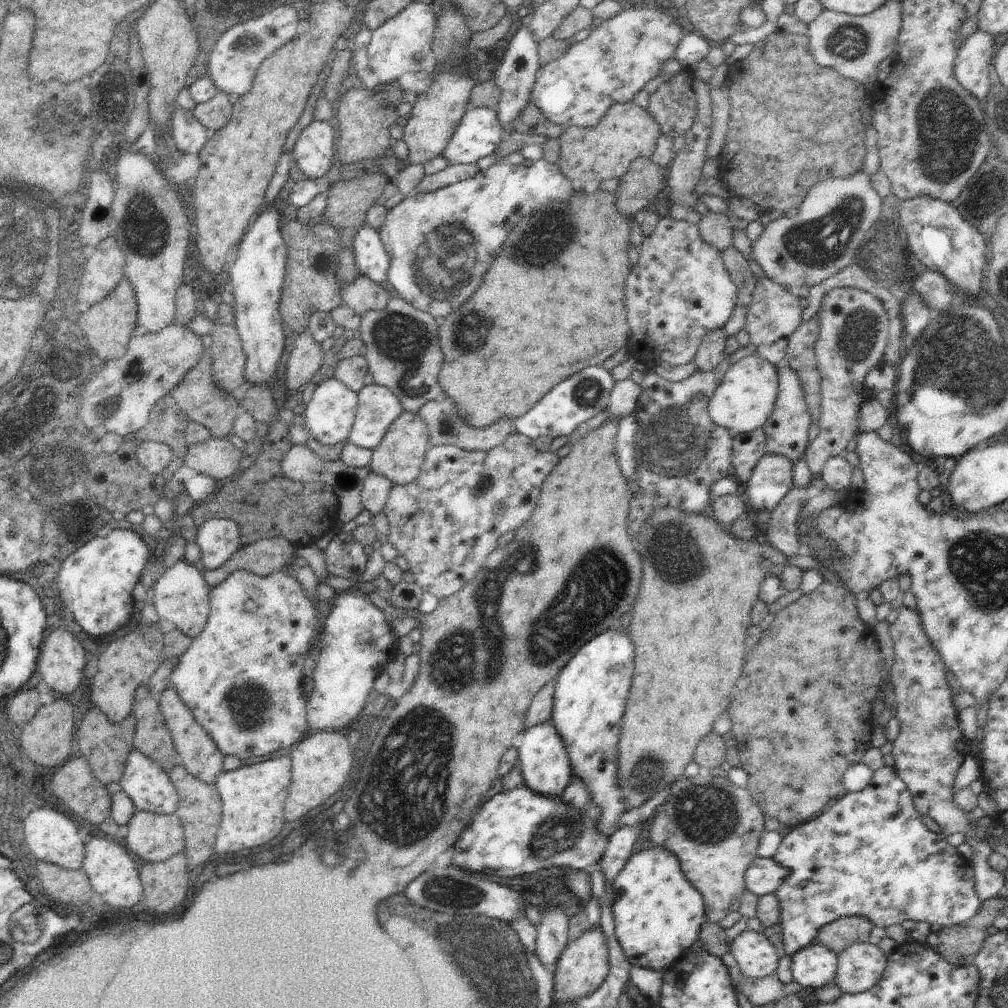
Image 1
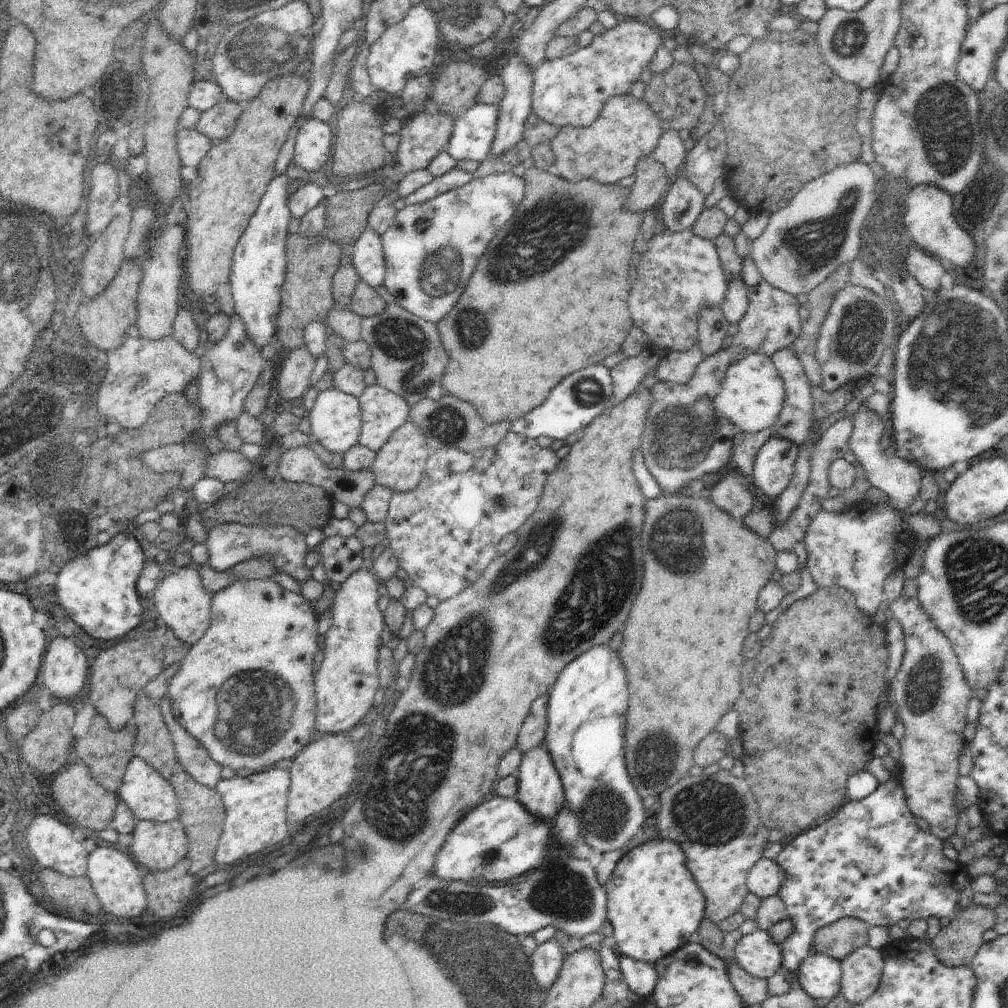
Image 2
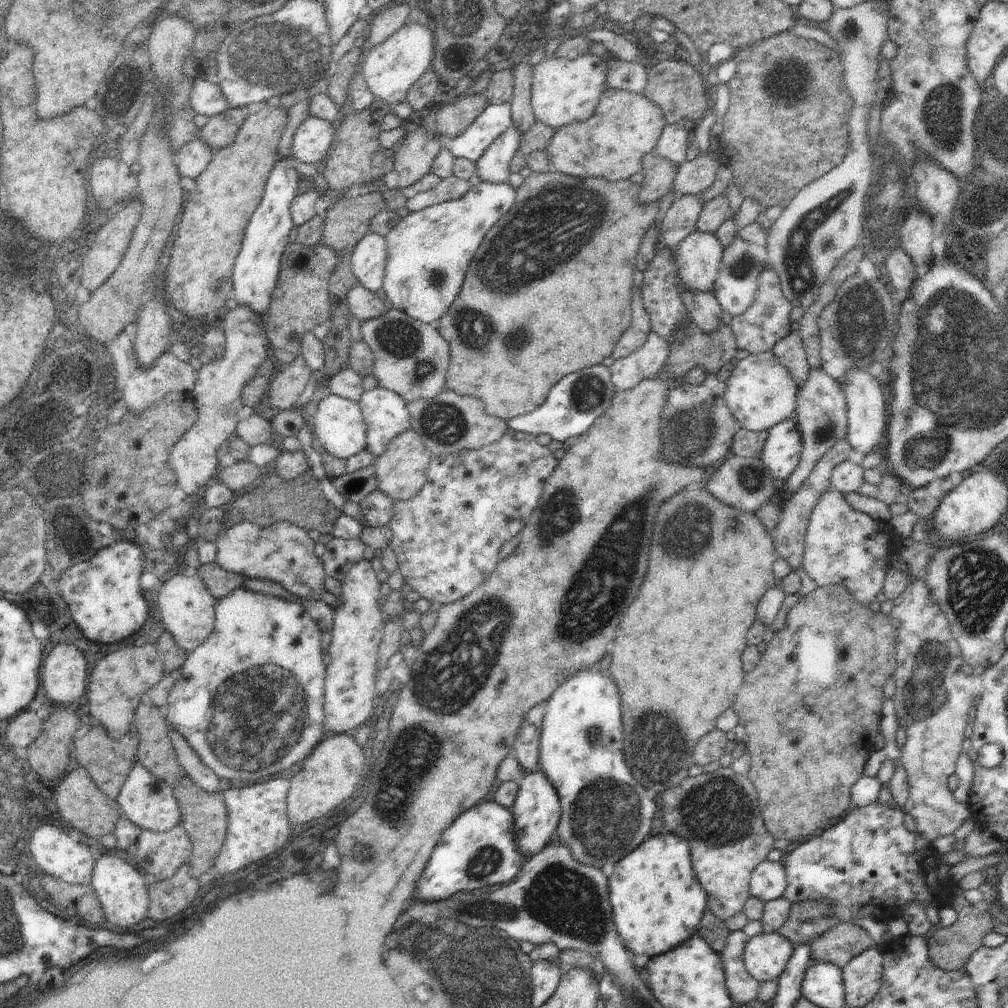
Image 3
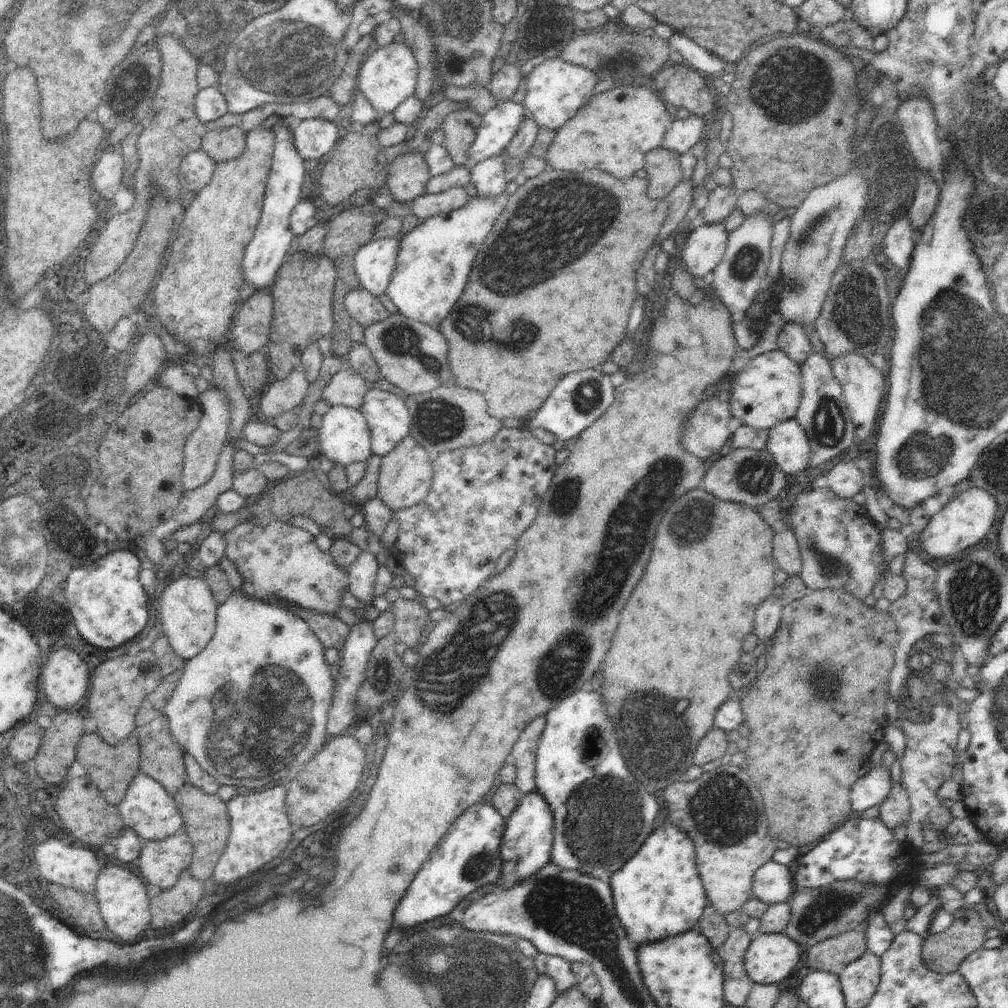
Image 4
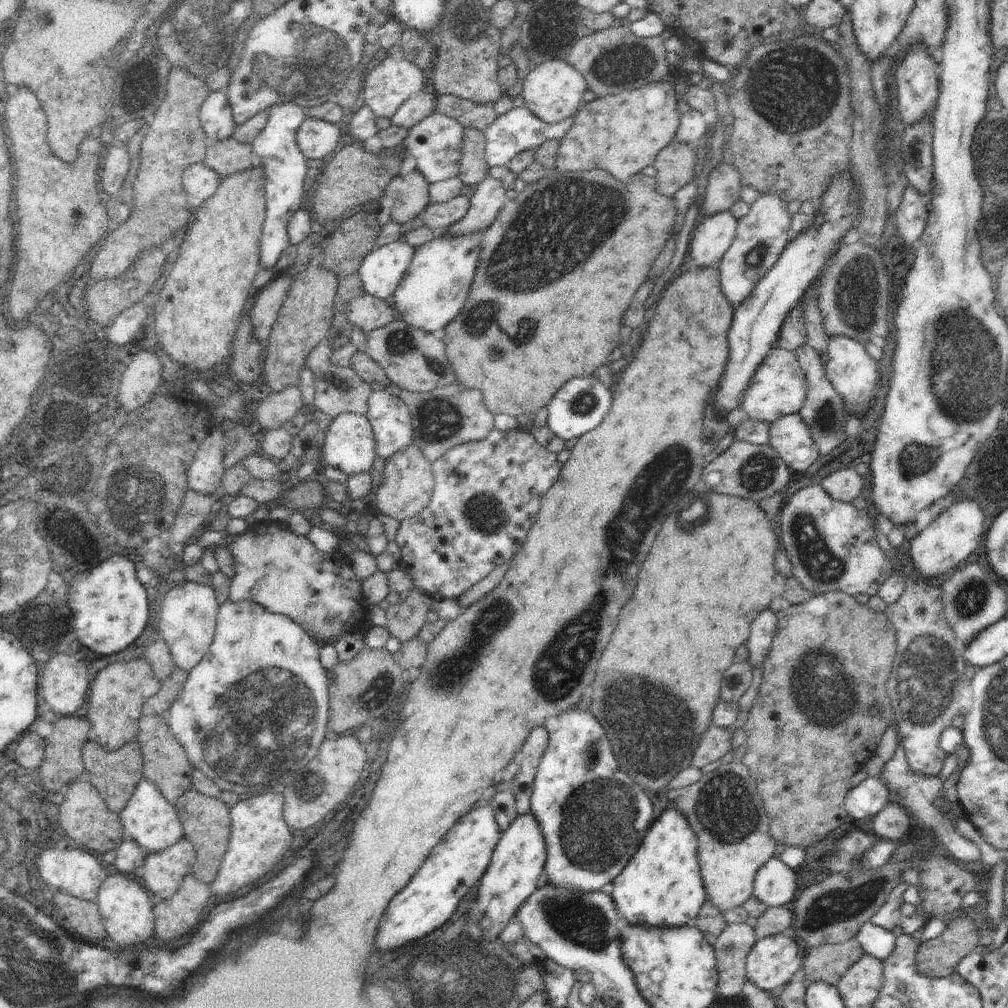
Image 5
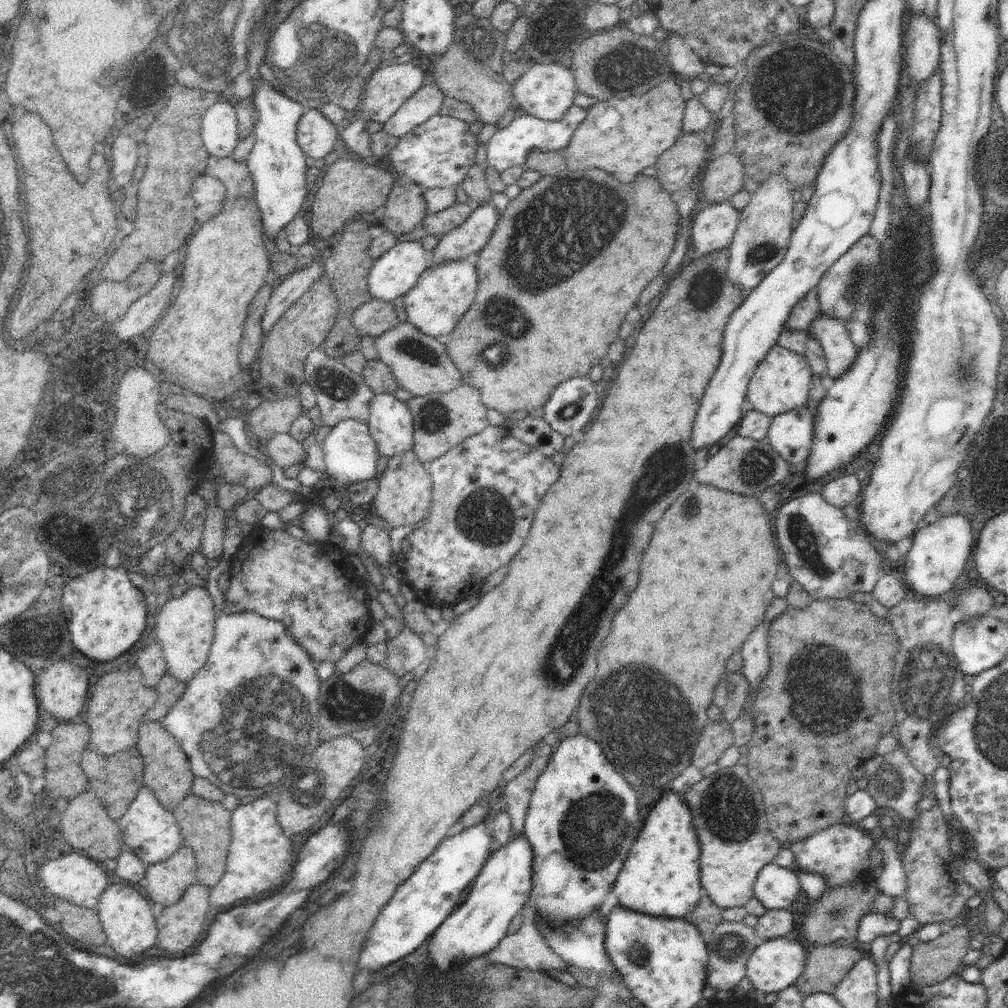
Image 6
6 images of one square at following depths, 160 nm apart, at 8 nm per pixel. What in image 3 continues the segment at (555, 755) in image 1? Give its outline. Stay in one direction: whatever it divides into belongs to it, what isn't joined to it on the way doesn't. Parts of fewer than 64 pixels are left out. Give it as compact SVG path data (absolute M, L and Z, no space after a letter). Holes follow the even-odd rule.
M539 769L525 774L519 781L519 790L512 806L514 814L514 840L516 848L522 850L522 856L536 856L538 852L544 850L544 846L550 842L550 838L556 833L559 820L561 818L561 805L558 799L558 792L548 780L548 776Z

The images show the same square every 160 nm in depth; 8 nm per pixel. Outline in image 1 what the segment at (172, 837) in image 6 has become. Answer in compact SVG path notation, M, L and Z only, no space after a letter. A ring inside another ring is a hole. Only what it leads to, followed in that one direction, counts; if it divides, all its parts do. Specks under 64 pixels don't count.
M140 750L130 752L119 784L130 796L136 811L176 813L177 791L169 774Z

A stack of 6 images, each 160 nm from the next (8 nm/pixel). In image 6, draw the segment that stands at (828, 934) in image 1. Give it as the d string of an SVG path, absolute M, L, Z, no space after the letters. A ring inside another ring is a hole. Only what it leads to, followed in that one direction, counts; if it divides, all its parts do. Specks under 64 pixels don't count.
M847 942L815 947L795 987L806 997L816 993L833 995L836 987L861 959L856 944Z

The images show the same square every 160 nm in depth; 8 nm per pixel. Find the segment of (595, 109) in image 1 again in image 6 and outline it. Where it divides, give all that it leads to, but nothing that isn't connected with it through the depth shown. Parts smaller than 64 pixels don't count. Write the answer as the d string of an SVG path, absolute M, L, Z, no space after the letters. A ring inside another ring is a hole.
M536 63L513 84L513 98L518 107L528 115L545 121L557 121L574 104L574 98L578 94L575 86L575 76L571 68L566 68L560 63Z

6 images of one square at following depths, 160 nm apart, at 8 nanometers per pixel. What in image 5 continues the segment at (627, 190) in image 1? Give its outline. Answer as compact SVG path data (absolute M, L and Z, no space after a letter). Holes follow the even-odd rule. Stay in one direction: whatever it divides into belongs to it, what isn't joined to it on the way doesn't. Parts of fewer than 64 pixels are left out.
M670 141L658 154L653 166L656 169L655 179L660 194L673 197L683 186L695 176L694 166L703 153L694 146Z

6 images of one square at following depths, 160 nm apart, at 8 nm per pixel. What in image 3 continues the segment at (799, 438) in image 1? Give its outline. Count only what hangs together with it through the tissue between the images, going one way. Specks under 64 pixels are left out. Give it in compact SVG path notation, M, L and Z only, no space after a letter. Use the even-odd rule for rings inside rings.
M791 332L788 336L784 336L774 346L772 352L775 353L776 360L784 368L788 368L788 372L792 374L796 386L802 388L802 384L808 380L811 368L808 366L804 344L797 332Z

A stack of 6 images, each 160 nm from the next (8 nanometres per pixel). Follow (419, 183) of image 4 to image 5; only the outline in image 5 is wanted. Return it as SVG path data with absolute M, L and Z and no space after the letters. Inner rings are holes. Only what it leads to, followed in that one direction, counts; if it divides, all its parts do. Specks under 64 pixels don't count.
M420 171L408 173L408 176L398 174L392 178L392 188L398 188L396 199L391 210L391 220L398 224L406 224L412 218L416 218L429 205L429 182L424 178Z

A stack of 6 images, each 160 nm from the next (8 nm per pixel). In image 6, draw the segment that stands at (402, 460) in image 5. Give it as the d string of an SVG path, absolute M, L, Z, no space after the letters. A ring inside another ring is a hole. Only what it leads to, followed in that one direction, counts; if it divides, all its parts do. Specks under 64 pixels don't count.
M412 450L389 458L385 471L379 476L379 489L373 500L373 513L392 527L418 526L431 508L433 481L428 467L422 464Z

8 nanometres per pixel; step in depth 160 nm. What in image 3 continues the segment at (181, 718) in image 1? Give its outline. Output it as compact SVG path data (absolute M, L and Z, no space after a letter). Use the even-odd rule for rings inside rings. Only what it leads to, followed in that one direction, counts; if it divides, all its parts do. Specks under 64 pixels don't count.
M171 727L169 728L169 736L172 740L177 762L180 764L183 773L203 790L219 791L220 778L216 776L214 770L202 763L200 756L194 752L184 736L176 728Z

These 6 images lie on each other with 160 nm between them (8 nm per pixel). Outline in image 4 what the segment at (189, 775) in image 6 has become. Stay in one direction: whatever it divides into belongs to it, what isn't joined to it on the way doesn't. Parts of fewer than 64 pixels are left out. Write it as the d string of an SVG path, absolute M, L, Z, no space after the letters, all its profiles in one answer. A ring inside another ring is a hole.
M140 707L137 715L135 716L135 729L138 730L139 743L141 746L141 749L139 750L139 766L141 771L162 784L166 789L166 792L174 798L175 794L180 790L180 787L186 784L188 780L186 776L184 750L182 750L182 748L178 746L171 737L171 730L167 716L163 711Z

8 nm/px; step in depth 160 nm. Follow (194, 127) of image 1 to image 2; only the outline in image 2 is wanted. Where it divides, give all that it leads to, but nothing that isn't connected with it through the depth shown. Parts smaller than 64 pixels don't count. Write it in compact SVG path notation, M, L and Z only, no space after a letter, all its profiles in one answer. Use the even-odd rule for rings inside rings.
M183 127L177 131L177 143L182 166L196 166L197 168L214 144L206 134L202 134L197 129Z

